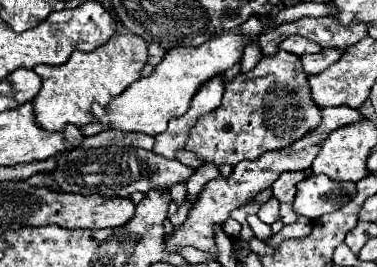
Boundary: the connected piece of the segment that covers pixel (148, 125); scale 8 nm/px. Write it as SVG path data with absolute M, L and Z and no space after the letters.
M236 27L220 35L216 33L216 37L210 37L208 41L204 41L204 45L198 47L180 47L172 51L168 49L150 77L134 81L122 95L118 95L110 103L110 107L100 107L98 103L94 103L92 113L100 123L110 123L112 129L140 131L146 135L164 133L170 119L176 119L190 109L190 101L200 89L200 85L208 83L216 75L224 75L230 67L240 63L244 47L254 43L256 39L258 35L248 37L242 33L240 27Z

